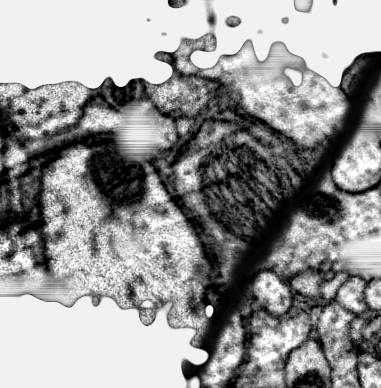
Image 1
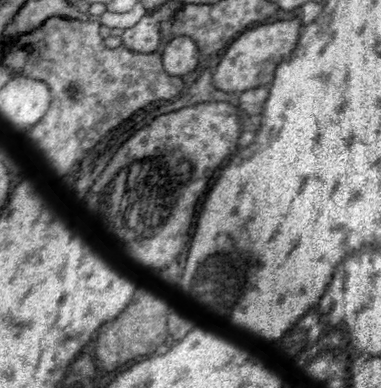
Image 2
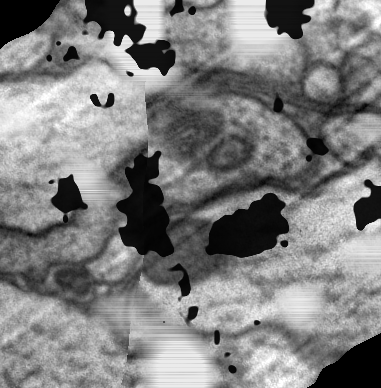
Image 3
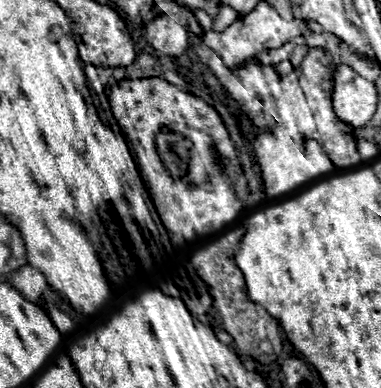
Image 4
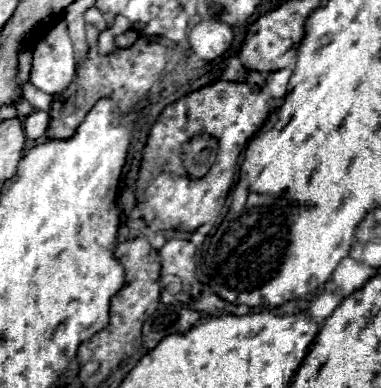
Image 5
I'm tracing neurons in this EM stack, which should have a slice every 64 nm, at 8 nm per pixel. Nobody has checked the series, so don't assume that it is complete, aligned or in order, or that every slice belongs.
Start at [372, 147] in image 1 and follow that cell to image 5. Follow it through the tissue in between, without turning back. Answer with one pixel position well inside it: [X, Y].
[53, 70]

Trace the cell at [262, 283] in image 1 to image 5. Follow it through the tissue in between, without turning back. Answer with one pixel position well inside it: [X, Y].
[211, 39]

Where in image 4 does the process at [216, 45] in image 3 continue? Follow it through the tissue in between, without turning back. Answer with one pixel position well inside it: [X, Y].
[296, 107]

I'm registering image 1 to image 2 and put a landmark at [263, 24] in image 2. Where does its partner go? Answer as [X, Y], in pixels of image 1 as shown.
[238, 373]

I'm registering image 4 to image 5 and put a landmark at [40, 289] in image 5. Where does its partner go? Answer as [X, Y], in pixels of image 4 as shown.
[314, 257]

